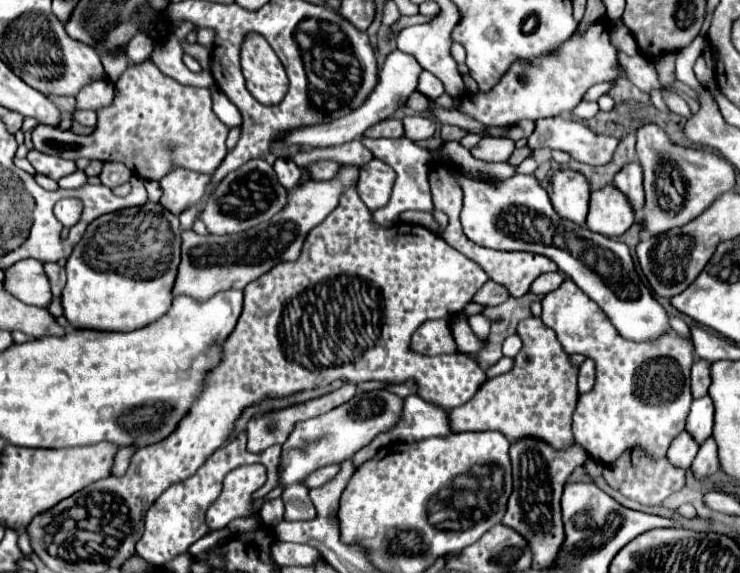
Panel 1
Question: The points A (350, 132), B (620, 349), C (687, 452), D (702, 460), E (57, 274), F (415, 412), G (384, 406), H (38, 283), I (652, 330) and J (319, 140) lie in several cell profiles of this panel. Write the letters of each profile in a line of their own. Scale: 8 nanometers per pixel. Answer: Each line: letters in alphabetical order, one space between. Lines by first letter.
A J
B
C
D
E
F
G
H
I

